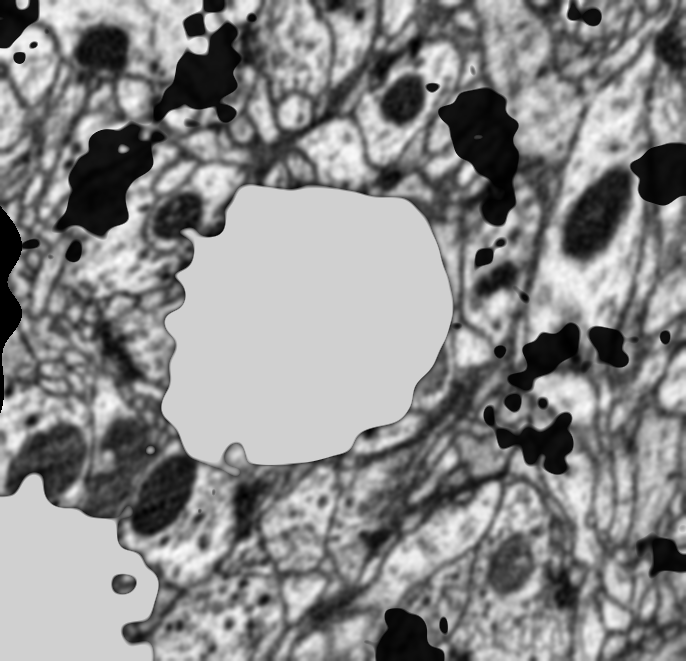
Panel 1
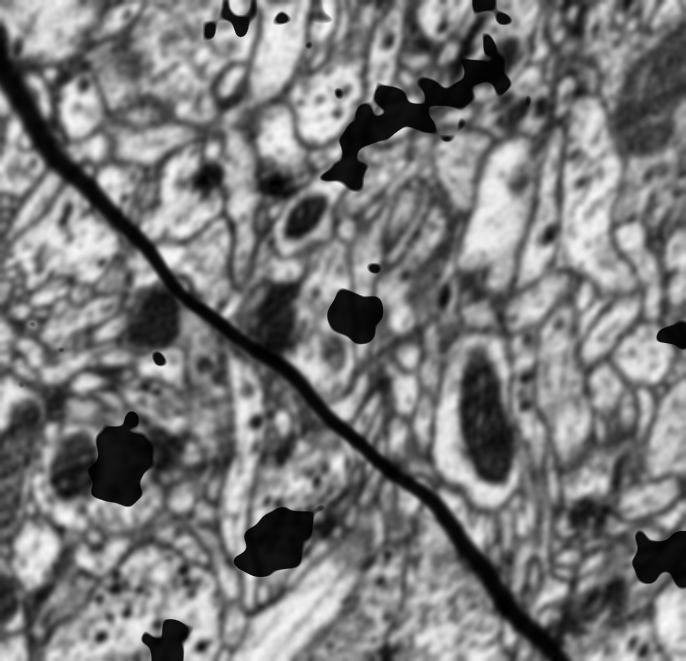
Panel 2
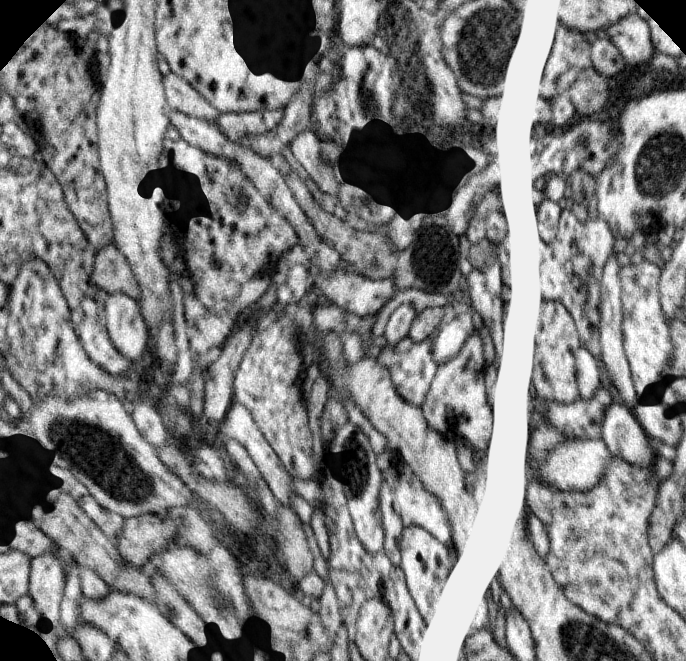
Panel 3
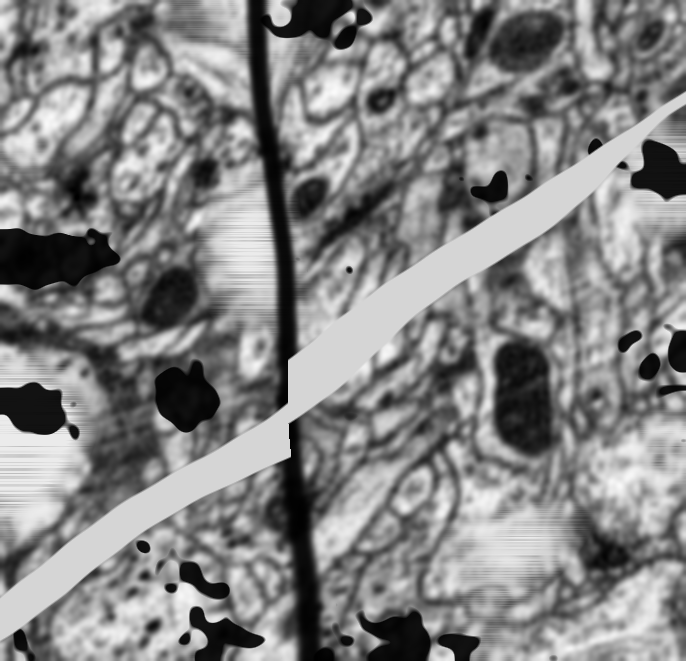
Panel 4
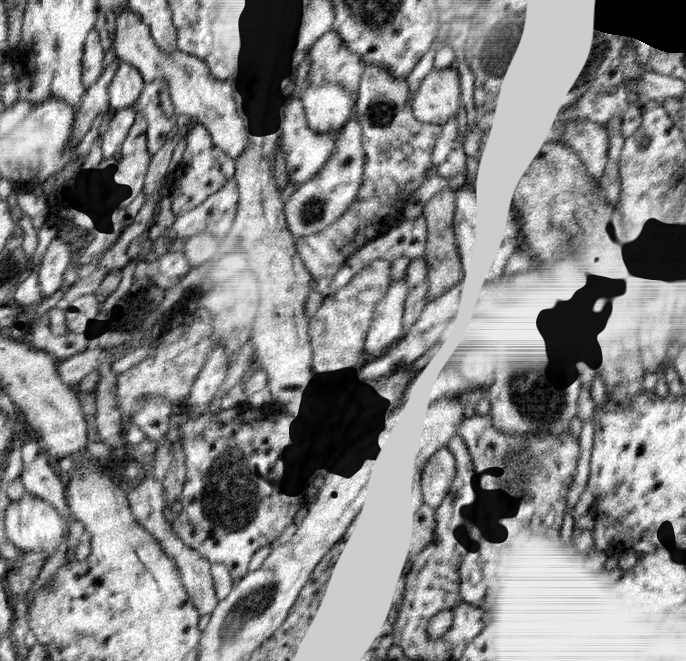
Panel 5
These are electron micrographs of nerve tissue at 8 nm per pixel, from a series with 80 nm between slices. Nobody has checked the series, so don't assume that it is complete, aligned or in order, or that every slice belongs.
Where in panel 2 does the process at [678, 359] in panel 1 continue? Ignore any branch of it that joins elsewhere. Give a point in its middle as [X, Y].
[621, 316]

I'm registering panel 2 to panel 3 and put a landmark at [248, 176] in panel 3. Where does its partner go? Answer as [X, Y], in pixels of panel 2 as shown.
[241, 521]

